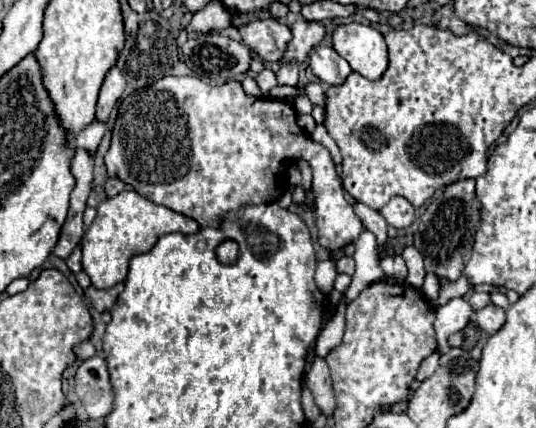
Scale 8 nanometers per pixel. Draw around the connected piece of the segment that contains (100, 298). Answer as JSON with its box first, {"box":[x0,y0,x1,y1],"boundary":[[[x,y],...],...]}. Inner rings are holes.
{"box":[84,283,124,313],"boundary":[[[118,283],[118,285],[110,287],[110,289],[102,289],[102,291],[90,285],[84,293],[86,293],[86,297],[90,299],[92,307],[94,307],[98,313],[104,313],[104,311],[110,311],[110,309],[112,309],[112,305],[114,305],[114,301],[116,301],[116,297],[120,295],[122,289],[124,289],[124,283]]]}

